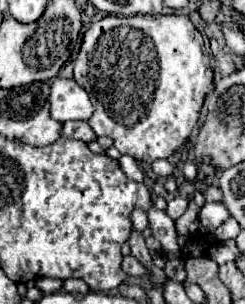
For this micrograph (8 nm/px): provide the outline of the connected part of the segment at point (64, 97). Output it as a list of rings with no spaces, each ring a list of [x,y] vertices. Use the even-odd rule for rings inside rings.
[[[54,78],[50,84],[50,116],[58,122],[88,120],[94,112],[90,96],[74,78]]]

